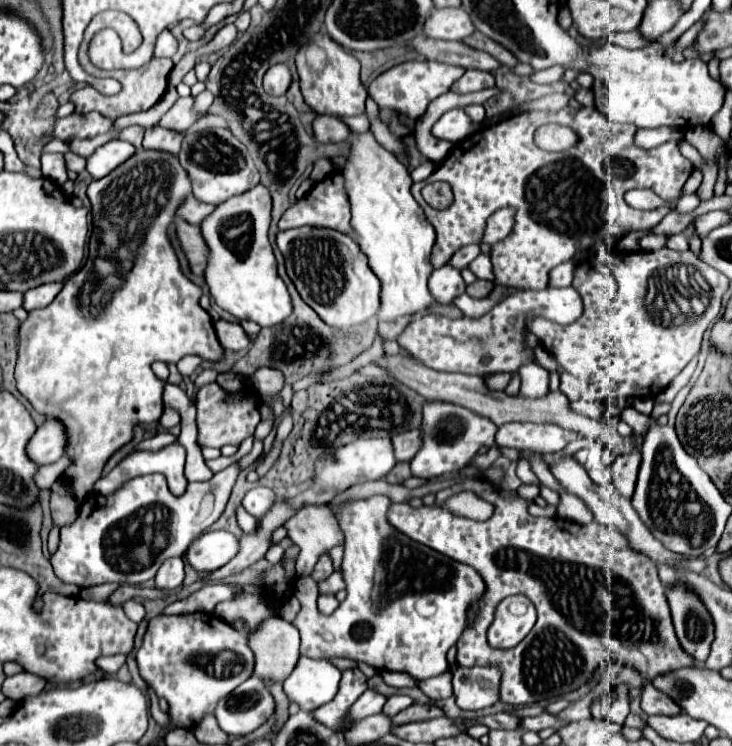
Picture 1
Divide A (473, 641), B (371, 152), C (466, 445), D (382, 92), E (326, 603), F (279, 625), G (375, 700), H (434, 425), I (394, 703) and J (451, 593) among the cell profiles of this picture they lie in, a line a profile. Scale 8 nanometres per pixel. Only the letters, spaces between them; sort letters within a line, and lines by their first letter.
A
B
C H
D
E
F
G
I
J

